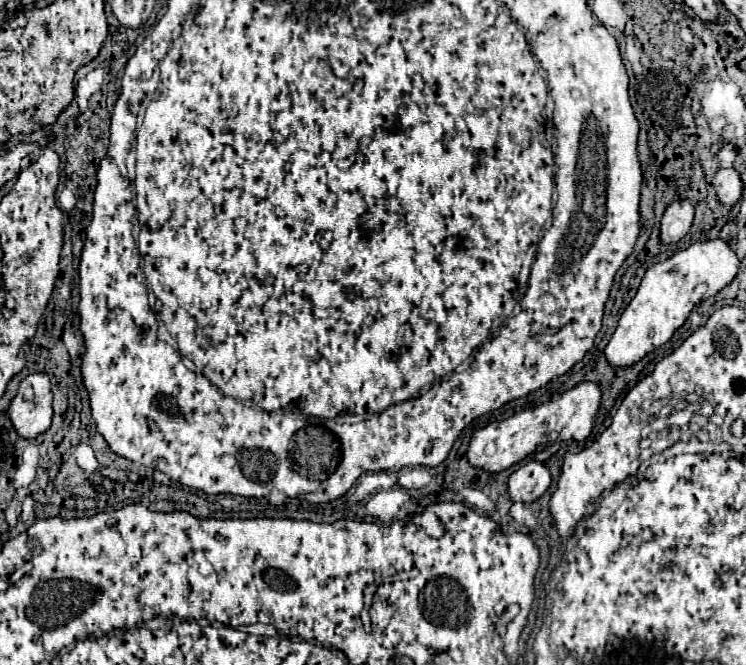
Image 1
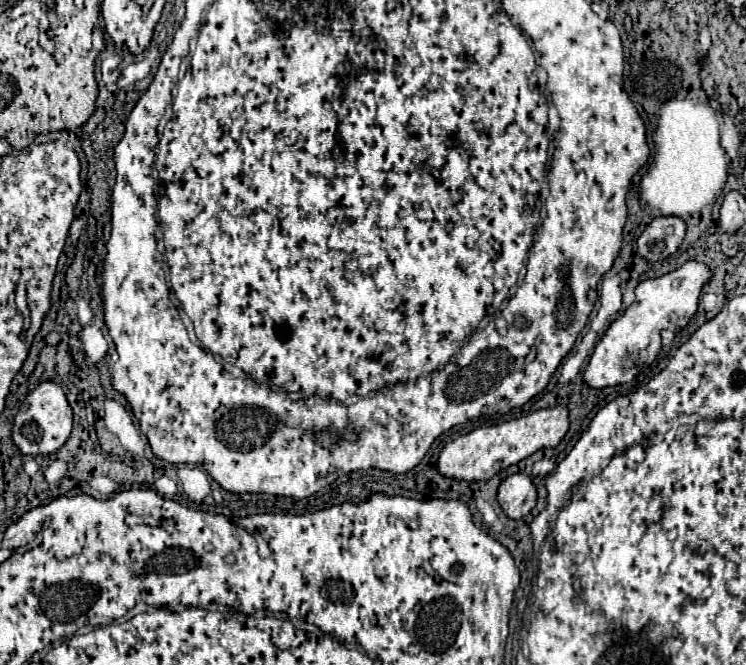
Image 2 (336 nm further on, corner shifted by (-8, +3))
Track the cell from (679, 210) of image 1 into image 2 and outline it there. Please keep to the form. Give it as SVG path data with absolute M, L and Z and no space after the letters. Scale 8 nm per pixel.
M677 216L655 218L637 240L637 252L649 260L659 262L677 252L681 240L685 238L687 224Z

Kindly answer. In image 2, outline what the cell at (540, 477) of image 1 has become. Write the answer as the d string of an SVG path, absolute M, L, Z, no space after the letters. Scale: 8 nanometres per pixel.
M513 474L499 486L499 504L513 520L527 516L537 504L537 488L527 474Z

